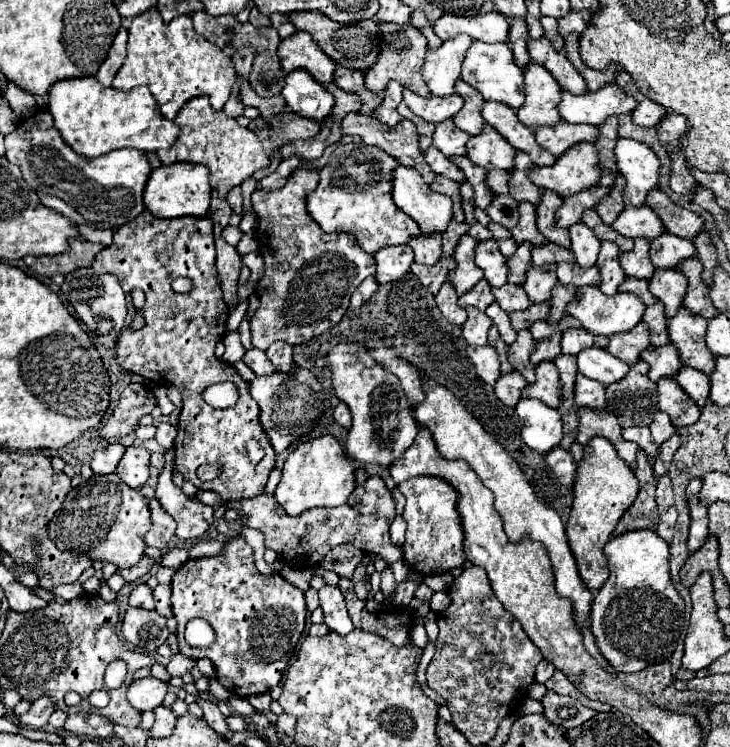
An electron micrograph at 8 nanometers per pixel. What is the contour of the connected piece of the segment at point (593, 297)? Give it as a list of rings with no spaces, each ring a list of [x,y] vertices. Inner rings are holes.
[[[577,288],[577,300],[569,304],[569,314],[581,320],[587,332],[601,336],[613,336],[633,330],[643,320],[643,312],[645,312],[645,304],[637,296],[623,292],[619,292],[617,296],[605,296],[599,288]]]

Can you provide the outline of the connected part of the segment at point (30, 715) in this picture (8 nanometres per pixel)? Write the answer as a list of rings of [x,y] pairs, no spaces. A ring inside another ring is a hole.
[[[41,696],[37,700],[31,702],[31,708],[29,712],[25,712],[23,716],[19,716],[19,722],[27,728],[33,728],[33,730],[39,730],[43,726],[47,726],[49,722],[49,716],[55,712],[55,706],[53,702],[47,698],[47,696]]]

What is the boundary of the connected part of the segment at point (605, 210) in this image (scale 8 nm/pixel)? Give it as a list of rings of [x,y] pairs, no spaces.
[[[615,182],[615,186],[611,188],[611,194],[595,208],[597,214],[601,216],[601,220],[603,220],[607,226],[611,226],[611,224],[617,220],[617,216],[623,212],[623,208],[625,208],[621,192],[623,192],[623,190],[619,190],[619,184]]]

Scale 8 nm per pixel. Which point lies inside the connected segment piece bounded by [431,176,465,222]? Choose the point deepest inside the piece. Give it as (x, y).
(442, 185)

